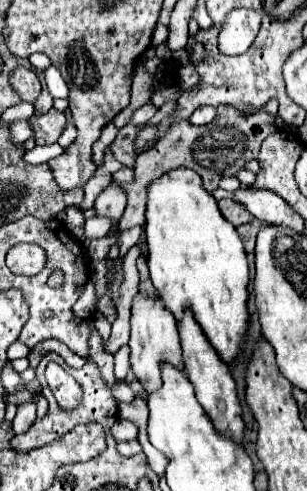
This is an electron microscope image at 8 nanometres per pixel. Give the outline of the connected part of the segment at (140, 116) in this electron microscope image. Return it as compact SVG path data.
M151 100L148 101L143 107L139 108L133 114L130 122L135 125L141 125L149 121L156 113L156 109L151 103Z

